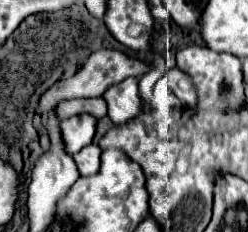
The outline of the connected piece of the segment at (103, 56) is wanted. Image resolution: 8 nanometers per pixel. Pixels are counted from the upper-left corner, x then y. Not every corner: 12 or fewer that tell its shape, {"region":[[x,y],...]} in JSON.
{"region":[[117,50],[93,52],[73,76],[47,88],[43,116],[71,98],[97,98],[149,66]]}

